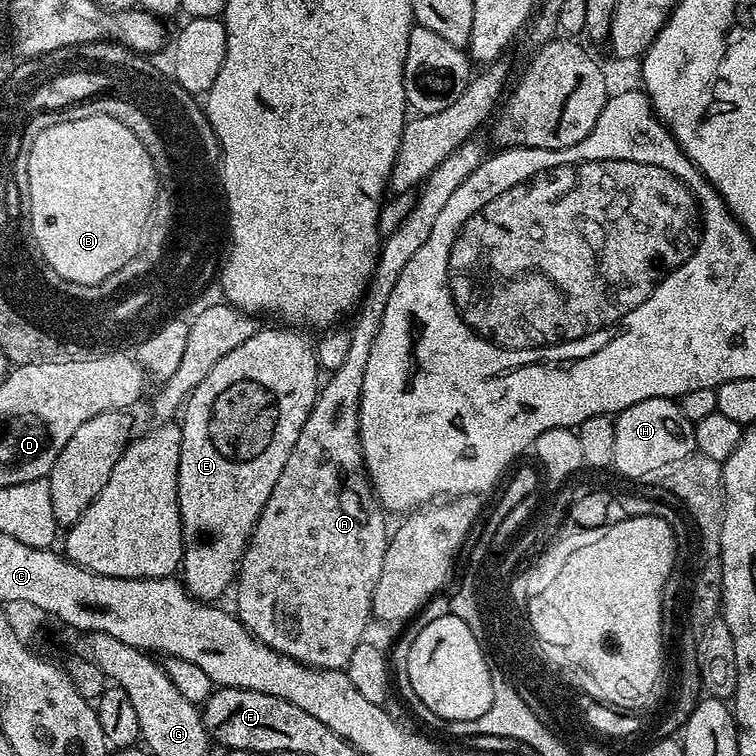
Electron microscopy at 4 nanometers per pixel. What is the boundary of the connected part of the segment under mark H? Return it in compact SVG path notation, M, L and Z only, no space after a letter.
M666 396L646 398L642 402L634 402L634 406L626 410L615 413L614 419L614 458L611 467L617 468L622 475L629 476L635 482L640 482L645 473L653 473L663 465L680 461L697 451L696 425L686 418L686 414L682 414L675 399Z

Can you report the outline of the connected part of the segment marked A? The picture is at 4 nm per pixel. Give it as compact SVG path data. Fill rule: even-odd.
M473 138L458 146L458 150L454 150L454 154L450 154L450 158L446 158L438 170L428 175L398 230L382 240L380 255L376 257L376 269L372 272L368 290L358 306L360 314L348 336L348 349L340 365L333 370L332 377L329 380L327 377L321 383L314 406L306 418L306 426L302 426L298 442L294 442L294 450L290 450L286 466L282 466L282 474L278 474L278 482L274 482L274 490L254 526L252 537L248 539L244 557L240 560L234 581L236 619L241 620L248 631L263 644L311 668L343 669L350 662L354 648L365 639L368 620L373 619L372 595L382 574L390 527L384 521L386 512L368 478L368 469L364 467L364 451L360 448L360 399L362 382L366 378L366 362L380 329L382 314L386 314L386 302L390 302L390 294L402 270L406 270L406 262L410 262L410 258L422 250L422 242L430 238L434 221L438 219L438 214L442 214L446 202L450 202L450 194L454 194L454 190L458 190L458 186L462 186L462 182L466 182L466 178L470 178L470 174L474 174L474 170L485 163L486 151L478 141Z

